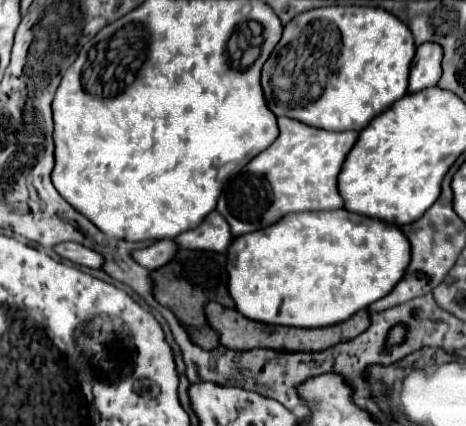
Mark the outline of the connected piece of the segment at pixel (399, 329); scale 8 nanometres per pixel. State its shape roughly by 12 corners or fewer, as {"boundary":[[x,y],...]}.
{"boundary":[[398,323],[390,329],[386,347],[402,343],[406,339],[406,327]]}

